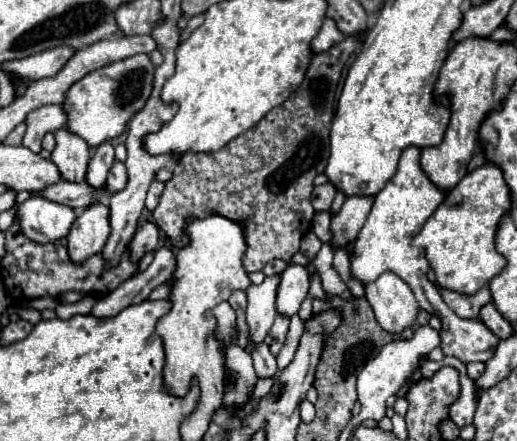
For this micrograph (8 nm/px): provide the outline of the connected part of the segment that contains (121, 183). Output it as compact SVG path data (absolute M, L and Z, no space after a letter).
M114 161L114 163L112 163L112 169L110 169L110 173L108 173L108 181L106 181L108 191L110 191L110 193L116 193L116 191L124 189L124 187L126 187L126 181L128 181L128 175L126 175L124 163L122 163L122 161Z

